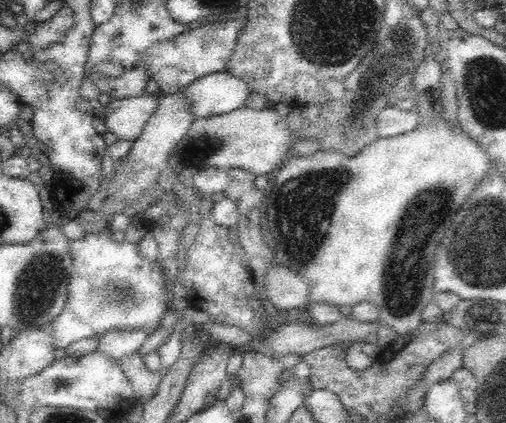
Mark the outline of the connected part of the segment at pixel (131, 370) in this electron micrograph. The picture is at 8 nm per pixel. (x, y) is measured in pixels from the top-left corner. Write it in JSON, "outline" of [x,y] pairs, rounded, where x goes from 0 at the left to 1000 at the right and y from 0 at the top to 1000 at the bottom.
{"outline":[[[265,832],[233,851],[239,872],[265,920],[265,950],[289,957],[312,924],[322,887],[316,879],[296,877],[277,835]]]}

